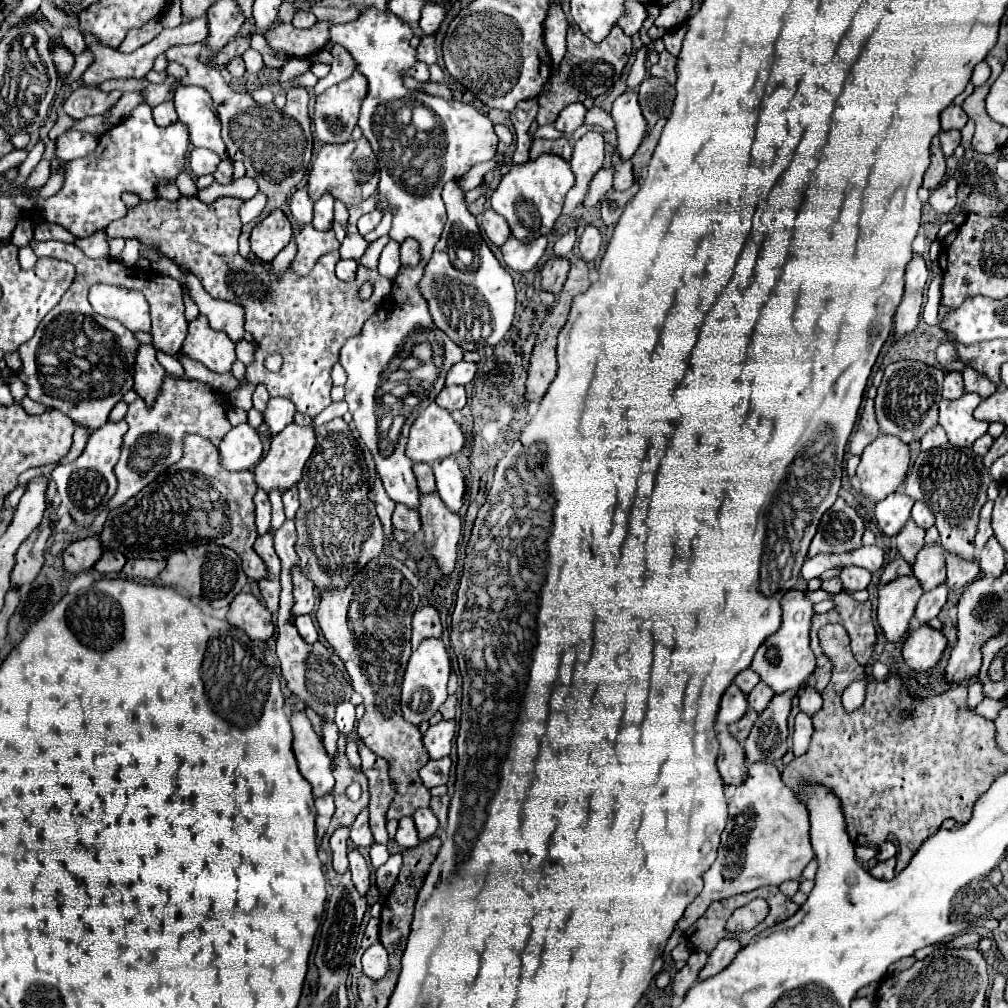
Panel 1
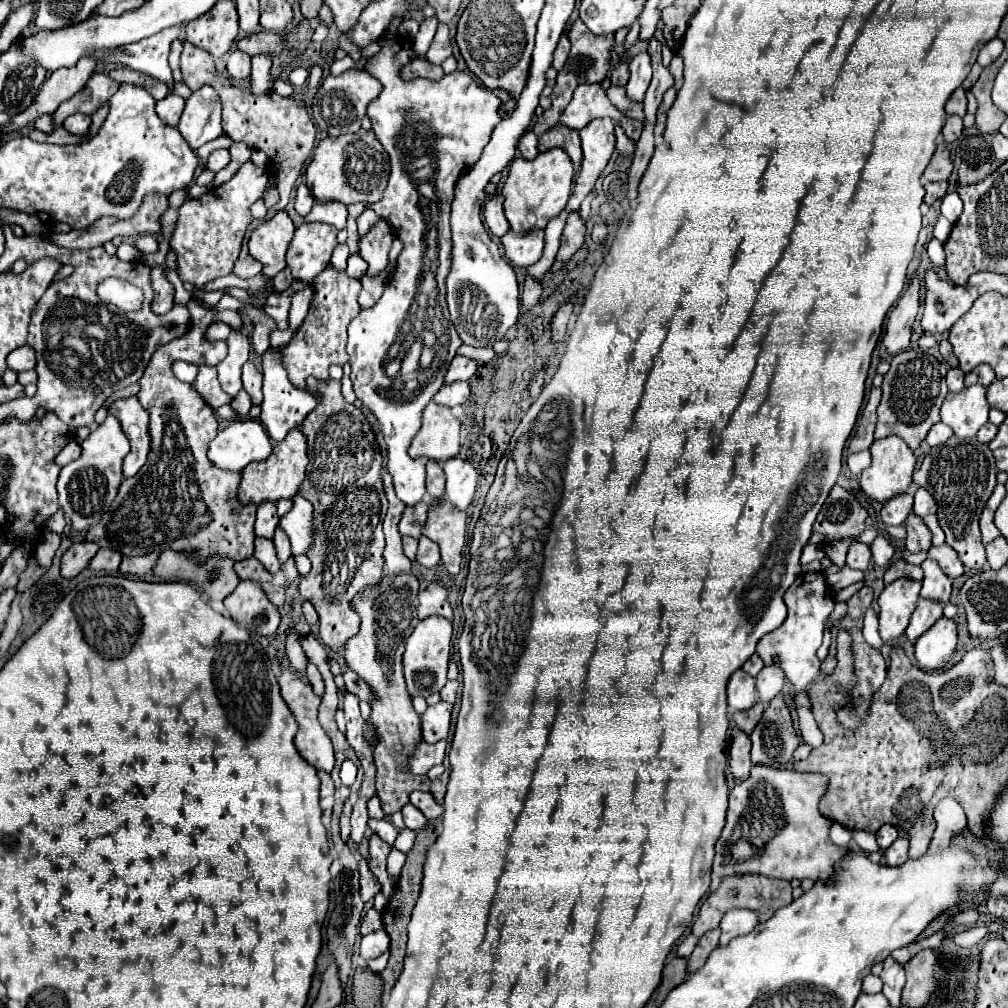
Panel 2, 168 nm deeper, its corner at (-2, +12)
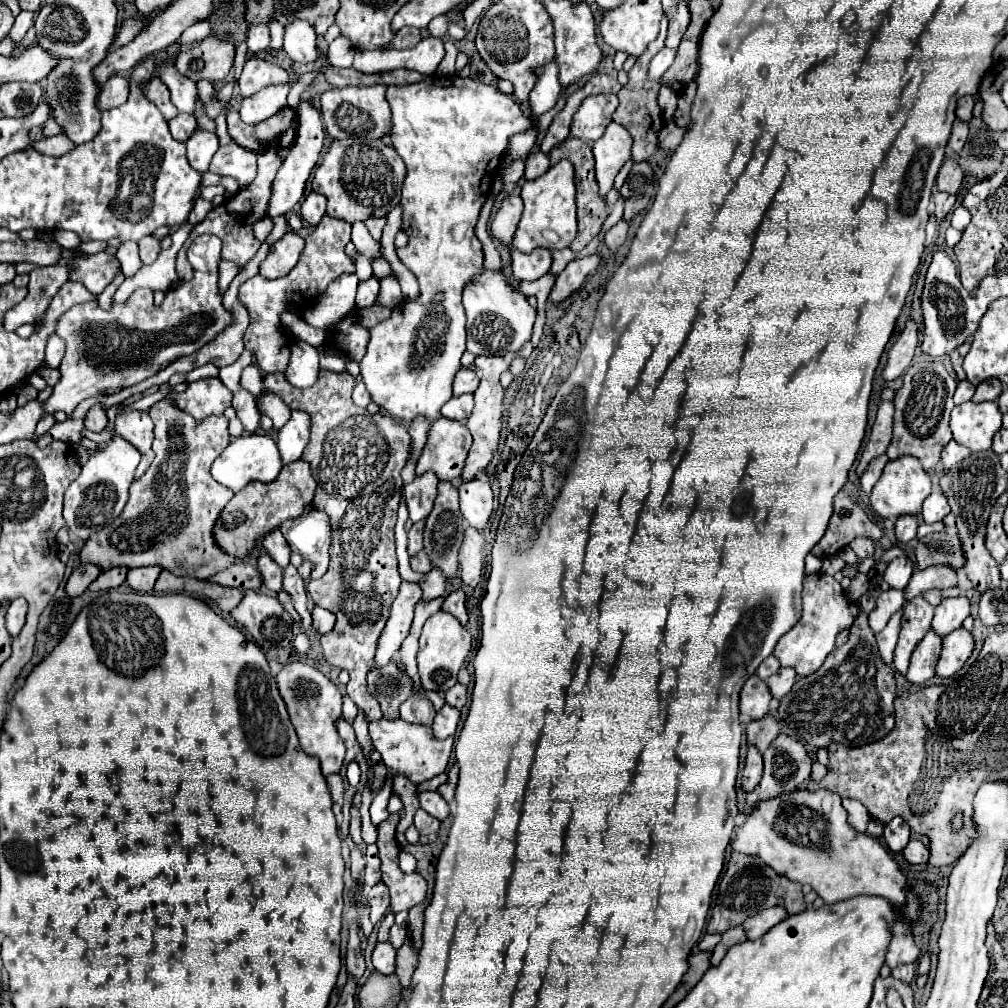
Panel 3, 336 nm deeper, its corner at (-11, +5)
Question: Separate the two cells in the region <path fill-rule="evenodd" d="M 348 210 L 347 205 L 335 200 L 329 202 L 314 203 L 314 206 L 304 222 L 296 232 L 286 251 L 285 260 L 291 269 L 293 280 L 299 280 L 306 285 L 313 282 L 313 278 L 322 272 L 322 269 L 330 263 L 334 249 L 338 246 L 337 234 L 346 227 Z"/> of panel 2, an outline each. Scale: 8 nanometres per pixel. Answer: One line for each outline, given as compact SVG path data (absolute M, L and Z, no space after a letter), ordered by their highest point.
M335 200L329 202L314 203L314 206L306 217L305 221L321 222L334 226L334 229L343 230L346 227L348 210L347 205Z
M304 221L296 228L285 255L293 280L306 285L313 282L313 278L330 263L338 246L338 231L330 224L310 221Z

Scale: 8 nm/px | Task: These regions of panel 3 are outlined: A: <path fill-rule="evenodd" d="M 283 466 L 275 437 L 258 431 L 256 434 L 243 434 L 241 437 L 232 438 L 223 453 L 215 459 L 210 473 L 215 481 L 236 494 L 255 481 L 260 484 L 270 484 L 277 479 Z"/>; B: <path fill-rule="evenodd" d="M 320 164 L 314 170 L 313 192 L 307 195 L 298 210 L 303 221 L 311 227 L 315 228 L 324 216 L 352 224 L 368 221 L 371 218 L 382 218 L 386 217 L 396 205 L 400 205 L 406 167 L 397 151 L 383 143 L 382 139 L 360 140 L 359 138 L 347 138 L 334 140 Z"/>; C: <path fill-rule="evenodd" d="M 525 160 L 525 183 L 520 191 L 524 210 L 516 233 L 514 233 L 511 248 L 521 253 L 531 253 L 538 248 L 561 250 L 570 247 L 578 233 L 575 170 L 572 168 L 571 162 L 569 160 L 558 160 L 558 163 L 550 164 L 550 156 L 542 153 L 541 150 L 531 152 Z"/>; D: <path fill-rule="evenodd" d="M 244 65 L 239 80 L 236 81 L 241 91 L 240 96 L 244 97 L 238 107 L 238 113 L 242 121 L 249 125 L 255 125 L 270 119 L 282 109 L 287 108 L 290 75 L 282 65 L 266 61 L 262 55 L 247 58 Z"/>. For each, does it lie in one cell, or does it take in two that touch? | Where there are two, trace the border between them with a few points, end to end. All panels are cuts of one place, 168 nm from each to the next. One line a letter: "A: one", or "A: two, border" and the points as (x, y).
A: one
B: two, border (313, 192), (322, 194), (325, 197), (326, 215)
C: two, border (552, 166), (539, 176), (525, 180)
D: two, border (288, 84), (270, 85), (244, 98)

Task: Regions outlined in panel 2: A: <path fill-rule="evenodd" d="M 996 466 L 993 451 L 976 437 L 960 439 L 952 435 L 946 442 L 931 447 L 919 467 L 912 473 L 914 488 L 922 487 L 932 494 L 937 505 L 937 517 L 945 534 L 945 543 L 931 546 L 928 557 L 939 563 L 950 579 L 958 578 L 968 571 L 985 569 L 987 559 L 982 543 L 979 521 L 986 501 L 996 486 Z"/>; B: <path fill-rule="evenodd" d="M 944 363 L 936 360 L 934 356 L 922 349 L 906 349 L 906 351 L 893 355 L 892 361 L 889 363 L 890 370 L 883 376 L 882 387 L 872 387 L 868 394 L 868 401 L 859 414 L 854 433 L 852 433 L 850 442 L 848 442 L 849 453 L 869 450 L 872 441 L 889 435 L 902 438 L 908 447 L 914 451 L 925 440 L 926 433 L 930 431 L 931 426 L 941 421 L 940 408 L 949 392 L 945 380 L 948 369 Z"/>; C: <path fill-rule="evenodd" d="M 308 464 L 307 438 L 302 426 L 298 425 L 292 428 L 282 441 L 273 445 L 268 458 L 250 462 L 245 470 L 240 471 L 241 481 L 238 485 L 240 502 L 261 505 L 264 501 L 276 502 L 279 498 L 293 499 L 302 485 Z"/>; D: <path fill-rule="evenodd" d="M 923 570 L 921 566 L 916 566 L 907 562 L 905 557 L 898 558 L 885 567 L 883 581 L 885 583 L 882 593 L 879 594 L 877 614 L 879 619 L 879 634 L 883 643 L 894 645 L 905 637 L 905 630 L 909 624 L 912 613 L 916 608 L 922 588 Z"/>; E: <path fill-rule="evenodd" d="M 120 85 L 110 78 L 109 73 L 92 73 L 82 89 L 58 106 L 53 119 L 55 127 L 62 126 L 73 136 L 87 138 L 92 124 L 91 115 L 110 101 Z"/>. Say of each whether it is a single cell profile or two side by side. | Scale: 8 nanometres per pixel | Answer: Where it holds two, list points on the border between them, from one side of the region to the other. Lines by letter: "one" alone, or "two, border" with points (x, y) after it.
A: two, border (945, 543), (954, 550), (968, 570)
B: two, border (881, 388), (876, 409), (876, 422), (873, 434), (875, 438)
C: one
D: two, border (921, 581), (904, 576), (893, 579), (885, 585)
E: two, border (90, 115), (83, 112), (72, 113), (63, 121), (62, 125)

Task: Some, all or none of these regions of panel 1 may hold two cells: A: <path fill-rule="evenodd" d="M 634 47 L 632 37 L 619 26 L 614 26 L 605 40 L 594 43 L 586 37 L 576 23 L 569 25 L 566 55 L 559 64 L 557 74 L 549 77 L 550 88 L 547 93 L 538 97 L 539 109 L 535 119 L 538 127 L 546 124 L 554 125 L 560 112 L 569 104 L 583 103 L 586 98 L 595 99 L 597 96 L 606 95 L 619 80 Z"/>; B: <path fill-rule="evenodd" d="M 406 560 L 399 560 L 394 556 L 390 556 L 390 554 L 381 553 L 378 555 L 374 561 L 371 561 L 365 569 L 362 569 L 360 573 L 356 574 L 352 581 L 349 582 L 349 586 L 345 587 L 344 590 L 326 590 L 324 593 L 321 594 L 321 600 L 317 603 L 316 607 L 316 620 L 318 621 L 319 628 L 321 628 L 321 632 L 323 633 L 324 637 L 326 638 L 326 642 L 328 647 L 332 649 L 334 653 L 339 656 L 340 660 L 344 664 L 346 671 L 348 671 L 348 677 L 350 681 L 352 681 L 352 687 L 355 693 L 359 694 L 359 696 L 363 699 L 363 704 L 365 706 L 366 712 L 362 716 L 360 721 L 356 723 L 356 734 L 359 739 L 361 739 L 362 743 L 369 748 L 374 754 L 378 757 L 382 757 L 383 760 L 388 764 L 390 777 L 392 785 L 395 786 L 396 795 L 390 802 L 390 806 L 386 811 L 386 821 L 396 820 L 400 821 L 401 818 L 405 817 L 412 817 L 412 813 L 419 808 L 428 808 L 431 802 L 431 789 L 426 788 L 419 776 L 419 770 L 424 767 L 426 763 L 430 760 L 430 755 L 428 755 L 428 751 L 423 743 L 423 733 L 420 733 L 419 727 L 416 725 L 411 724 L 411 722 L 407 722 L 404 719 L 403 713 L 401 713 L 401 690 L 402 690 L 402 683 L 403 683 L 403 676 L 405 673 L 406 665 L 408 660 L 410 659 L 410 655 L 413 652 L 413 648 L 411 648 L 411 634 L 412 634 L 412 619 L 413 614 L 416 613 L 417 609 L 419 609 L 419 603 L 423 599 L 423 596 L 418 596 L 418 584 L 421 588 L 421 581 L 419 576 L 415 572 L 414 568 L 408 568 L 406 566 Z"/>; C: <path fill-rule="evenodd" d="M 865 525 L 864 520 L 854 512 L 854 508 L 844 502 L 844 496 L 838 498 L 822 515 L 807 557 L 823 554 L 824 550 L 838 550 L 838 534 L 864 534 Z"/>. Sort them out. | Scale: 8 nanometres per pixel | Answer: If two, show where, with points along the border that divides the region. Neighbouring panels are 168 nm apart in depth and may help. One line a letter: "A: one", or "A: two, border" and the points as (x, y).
A: one
B: one
C: one

